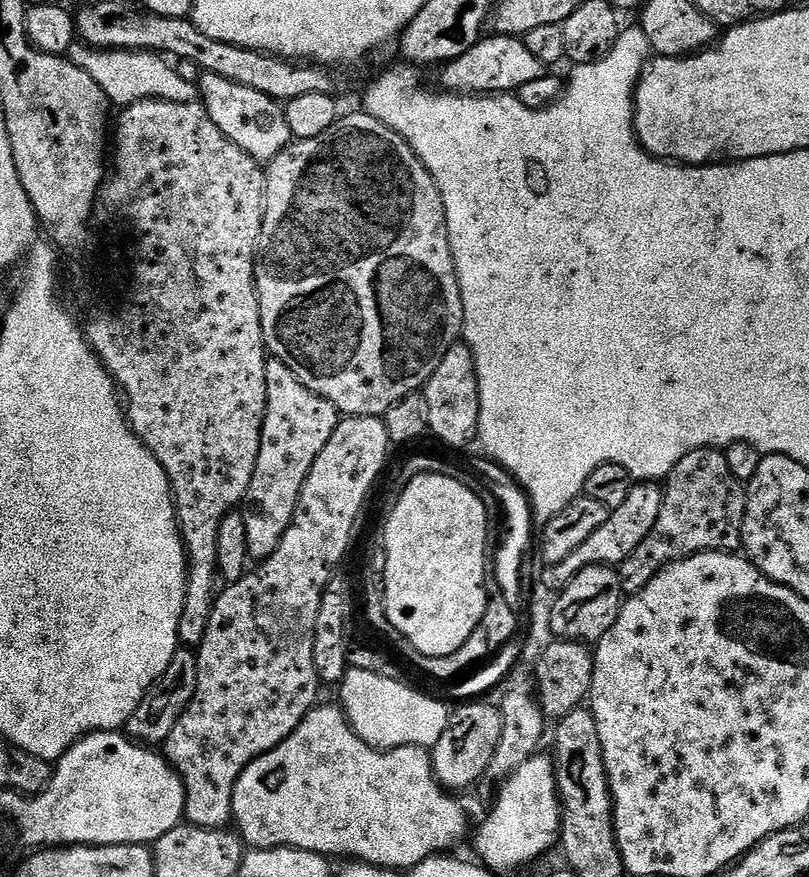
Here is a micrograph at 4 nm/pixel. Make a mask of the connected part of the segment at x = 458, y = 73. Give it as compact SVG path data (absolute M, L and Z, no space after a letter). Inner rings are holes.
M488 34L476 41L466 54L449 60L440 72L441 89L457 94L512 94L526 82L534 82L546 74L546 66L526 50L518 36ZM488 36L488 37L487 37Z

